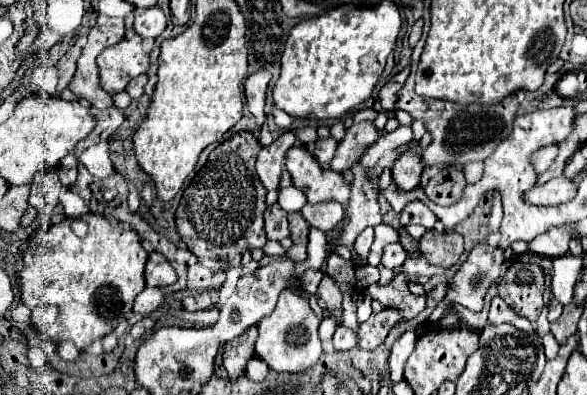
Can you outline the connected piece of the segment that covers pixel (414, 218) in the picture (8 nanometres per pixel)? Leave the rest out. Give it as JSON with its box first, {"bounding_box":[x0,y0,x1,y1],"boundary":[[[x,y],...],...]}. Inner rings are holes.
{"bounding_box":[400,200,438,230],"boundary":[[[414,200],[414,202],[406,204],[404,210],[400,212],[400,224],[402,224],[402,226],[422,224],[422,226],[426,226],[428,230],[432,230],[434,224],[436,224],[436,220],[438,220],[438,218],[434,216],[434,212],[432,212],[424,202],[420,202],[420,200]]]}

